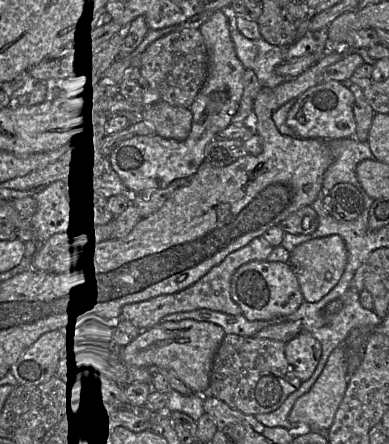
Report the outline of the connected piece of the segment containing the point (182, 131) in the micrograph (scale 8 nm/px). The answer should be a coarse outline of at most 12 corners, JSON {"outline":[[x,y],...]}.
{"outline":[[163,101],[143,107],[138,120],[156,135],[188,138],[190,109]]}

